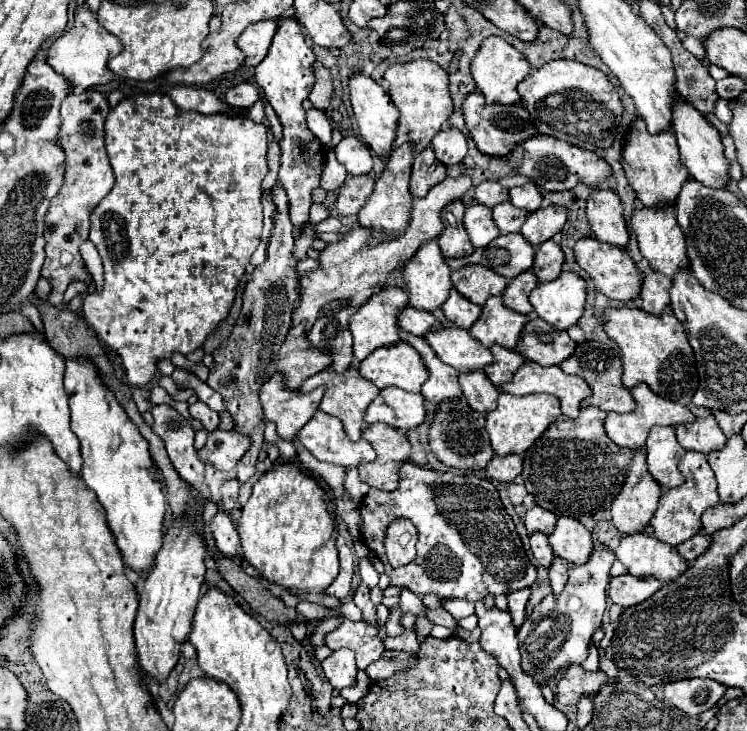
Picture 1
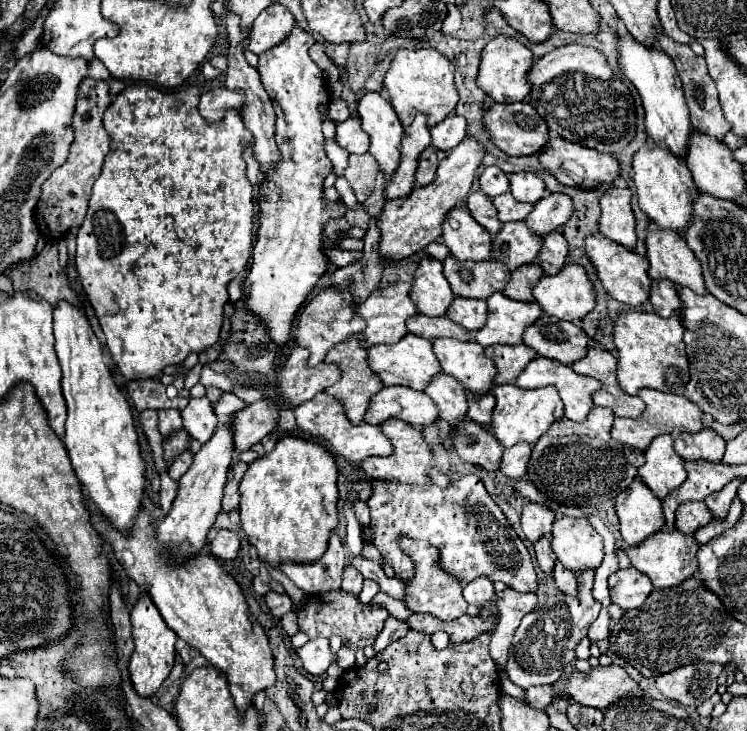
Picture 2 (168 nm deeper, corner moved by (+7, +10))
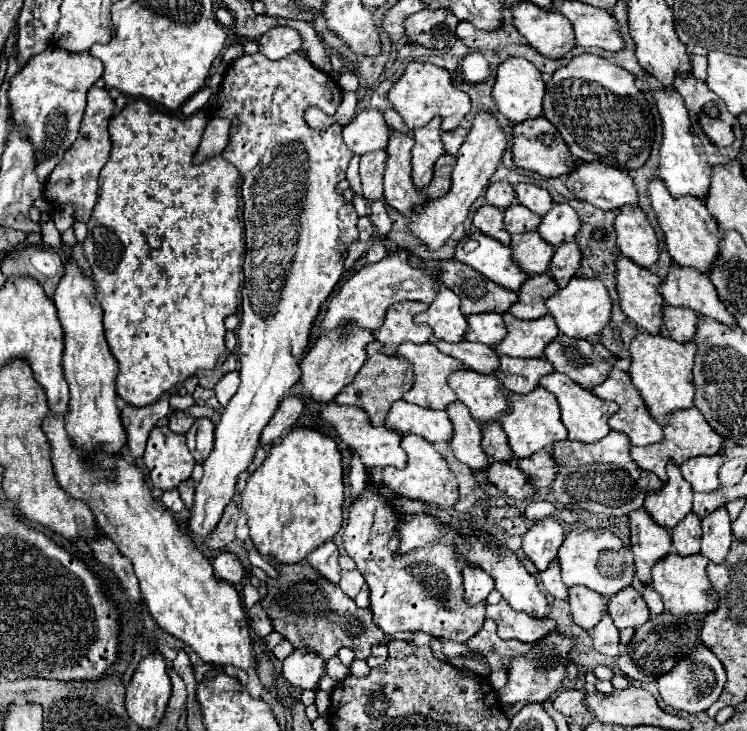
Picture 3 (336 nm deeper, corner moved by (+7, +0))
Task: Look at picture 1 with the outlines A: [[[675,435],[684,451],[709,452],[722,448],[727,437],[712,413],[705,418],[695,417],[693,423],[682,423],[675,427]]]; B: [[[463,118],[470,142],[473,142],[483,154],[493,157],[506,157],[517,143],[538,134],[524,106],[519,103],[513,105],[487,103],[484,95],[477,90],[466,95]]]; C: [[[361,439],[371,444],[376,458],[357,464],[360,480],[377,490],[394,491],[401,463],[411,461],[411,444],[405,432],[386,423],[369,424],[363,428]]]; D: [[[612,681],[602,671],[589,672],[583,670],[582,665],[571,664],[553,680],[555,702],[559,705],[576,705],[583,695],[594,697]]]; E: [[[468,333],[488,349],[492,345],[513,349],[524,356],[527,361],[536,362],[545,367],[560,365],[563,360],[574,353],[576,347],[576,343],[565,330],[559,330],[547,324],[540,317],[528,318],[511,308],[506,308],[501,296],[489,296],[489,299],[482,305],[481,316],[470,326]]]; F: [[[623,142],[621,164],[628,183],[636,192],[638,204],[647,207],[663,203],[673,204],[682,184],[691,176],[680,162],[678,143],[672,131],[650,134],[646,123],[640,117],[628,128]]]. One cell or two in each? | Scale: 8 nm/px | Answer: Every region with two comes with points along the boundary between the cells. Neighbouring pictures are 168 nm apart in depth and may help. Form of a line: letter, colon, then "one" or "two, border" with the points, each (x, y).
A: one
B: one
C: one
D: one
E: two, border (528, 318), (520, 330), (513, 349)
F: one

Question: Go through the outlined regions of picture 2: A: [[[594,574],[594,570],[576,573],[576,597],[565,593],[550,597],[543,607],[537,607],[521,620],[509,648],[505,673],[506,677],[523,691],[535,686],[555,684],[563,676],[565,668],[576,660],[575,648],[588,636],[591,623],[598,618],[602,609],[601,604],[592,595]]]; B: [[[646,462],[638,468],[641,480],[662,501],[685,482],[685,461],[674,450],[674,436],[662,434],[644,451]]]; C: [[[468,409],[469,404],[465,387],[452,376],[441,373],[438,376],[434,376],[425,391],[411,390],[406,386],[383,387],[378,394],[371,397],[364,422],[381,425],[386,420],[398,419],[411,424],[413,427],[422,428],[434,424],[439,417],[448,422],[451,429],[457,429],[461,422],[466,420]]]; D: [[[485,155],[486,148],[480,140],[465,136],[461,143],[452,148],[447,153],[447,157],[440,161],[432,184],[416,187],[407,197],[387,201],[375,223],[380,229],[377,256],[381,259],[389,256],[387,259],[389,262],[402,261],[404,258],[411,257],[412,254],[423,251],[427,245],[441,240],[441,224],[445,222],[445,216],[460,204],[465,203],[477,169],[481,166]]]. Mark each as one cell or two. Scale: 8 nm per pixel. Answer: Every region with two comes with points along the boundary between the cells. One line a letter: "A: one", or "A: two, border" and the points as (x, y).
A: one
B: one
C: two, border (424, 391), (436, 406), (438, 416)
D: one

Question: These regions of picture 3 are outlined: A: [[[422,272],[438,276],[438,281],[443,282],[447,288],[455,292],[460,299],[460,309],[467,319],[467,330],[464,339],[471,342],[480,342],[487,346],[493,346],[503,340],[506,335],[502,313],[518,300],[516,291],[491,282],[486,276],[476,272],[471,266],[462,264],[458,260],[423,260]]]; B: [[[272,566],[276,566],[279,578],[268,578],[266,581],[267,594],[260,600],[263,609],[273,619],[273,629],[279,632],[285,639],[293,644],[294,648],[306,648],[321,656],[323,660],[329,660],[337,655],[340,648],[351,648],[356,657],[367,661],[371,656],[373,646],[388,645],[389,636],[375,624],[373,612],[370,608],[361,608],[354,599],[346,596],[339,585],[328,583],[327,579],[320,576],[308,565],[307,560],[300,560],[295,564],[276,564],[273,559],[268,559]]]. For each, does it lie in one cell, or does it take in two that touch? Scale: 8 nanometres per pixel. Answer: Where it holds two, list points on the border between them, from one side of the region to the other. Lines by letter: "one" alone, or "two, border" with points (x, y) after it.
A: two, border (501, 314), (490, 311), (471, 313), (466, 316)
B: one

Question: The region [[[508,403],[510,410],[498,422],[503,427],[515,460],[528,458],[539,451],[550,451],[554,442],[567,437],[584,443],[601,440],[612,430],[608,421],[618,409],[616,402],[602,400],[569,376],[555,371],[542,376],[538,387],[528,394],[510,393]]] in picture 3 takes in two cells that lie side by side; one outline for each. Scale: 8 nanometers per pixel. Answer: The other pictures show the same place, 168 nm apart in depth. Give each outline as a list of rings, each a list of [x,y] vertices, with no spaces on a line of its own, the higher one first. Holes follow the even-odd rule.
[[[555,371],[552,374],[542,376],[539,379],[538,387],[545,388],[555,395],[560,411],[562,411],[562,422],[564,422],[564,428],[568,431],[569,440],[591,443],[603,439],[612,430],[608,421],[614,412],[617,412],[616,402],[602,400],[590,390],[586,390],[573,382],[569,376]]]
[[[536,387],[528,394],[510,393],[510,410],[501,416],[498,422],[503,427],[508,439],[508,447],[512,450],[514,459],[528,458],[539,451],[550,451],[557,440],[568,437],[568,431],[562,422],[562,411],[553,393],[545,388]]]

